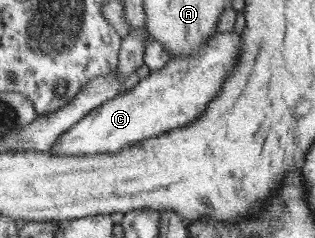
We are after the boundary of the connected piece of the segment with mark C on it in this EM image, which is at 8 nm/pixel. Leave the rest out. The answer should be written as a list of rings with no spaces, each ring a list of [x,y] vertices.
[[[233,31],[213,34],[189,58],[170,59],[160,70],[150,71],[124,94],[114,95],[88,111],[85,117],[57,137],[47,152],[55,156],[117,153],[139,141],[192,124],[216,96],[235,65],[239,41],[240,34]]]

